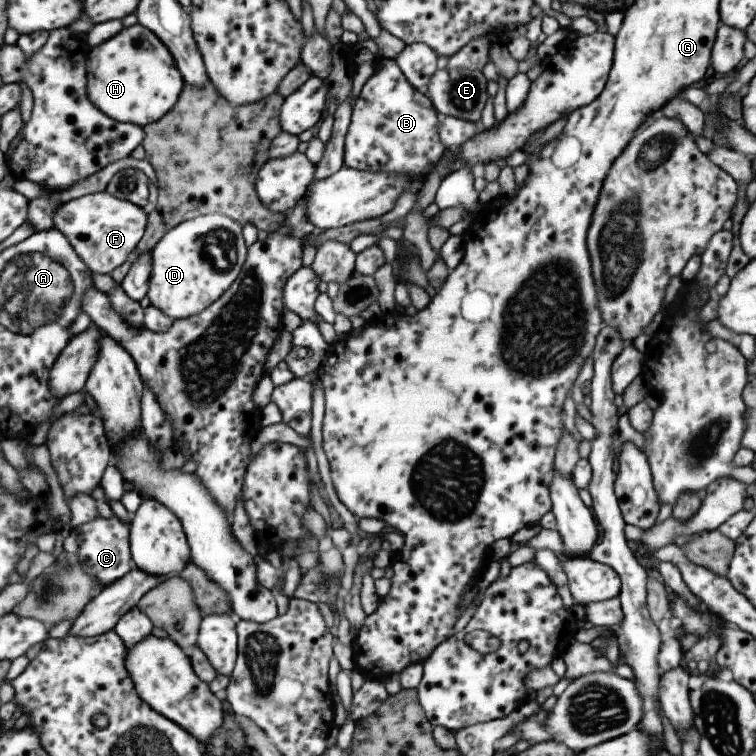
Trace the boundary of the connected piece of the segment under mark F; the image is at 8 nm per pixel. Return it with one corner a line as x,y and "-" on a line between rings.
105,191
64,202
54,214
53,220
55,228
67,239
89,271
110,275
134,256
147,226
147,214
148,210
115,198

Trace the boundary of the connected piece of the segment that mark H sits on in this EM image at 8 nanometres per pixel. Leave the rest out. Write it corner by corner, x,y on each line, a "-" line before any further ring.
139,23
90,48
85,70
90,103
111,120
142,128
157,122
174,107
185,84
166,46

